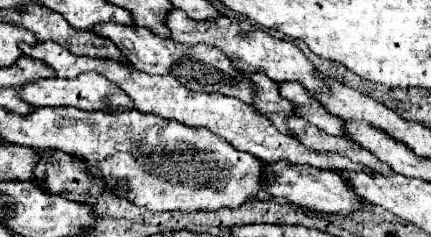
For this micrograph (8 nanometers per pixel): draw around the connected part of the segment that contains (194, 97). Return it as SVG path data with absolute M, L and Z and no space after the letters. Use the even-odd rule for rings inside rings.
M54 41L36 43L34 47L22 45L22 51L28 57L46 61L48 65L54 65L54 69L58 69L58 77L74 79L74 77L78 77L84 71L98 71L100 75L104 75L106 79L116 83L122 91L126 91L134 99L138 111L154 113L154 115L160 115L160 117L166 117L166 119L176 119L176 121L180 121L184 125L192 125L192 127L208 127L212 133L216 133L224 141L228 141L234 149L252 153L252 155L256 155L258 159L262 159L266 163L268 161L270 163L288 161L292 165L310 165L310 167L316 167L316 169L326 169L326 171L336 171L336 173L344 173L344 171L364 171L364 173L368 173L366 167L358 167L358 163L352 163L350 159L346 159L346 157L342 157L338 153L312 151L312 149L304 147L296 137L278 133L274 123L264 113L258 113L250 105L242 105L242 101L234 101L234 97L222 97L218 93L190 91L188 87L184 87L174 77L138 73L130 65L122 65L118 61L108 61L108 59L102 61L102 59L94 59L94 57L78 57L78 55L72 55L70 51L62 49L62 45L56 45Z

